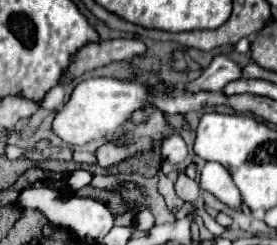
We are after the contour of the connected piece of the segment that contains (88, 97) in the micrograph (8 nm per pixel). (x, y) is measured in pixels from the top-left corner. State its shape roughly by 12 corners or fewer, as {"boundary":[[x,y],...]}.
{"boundary":[[79,82],[51,130],[83,146],[149,102],[147,84]]}

